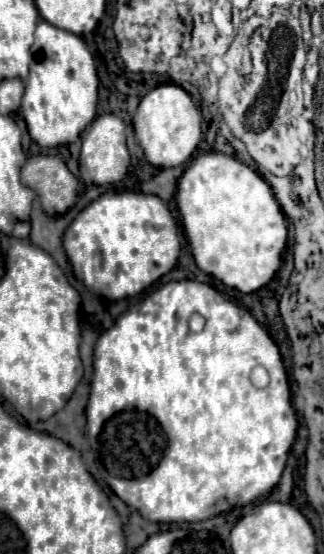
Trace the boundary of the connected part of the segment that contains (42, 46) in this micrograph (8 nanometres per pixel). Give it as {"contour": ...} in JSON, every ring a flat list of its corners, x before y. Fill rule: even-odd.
{"contour":[[40,17,34,44,30,46,32,64,22,98,22,116,32,140,42,148,76,142,80,132,94,120,98,104,98,76,94,58,84,40,72,32,64,32]]}

